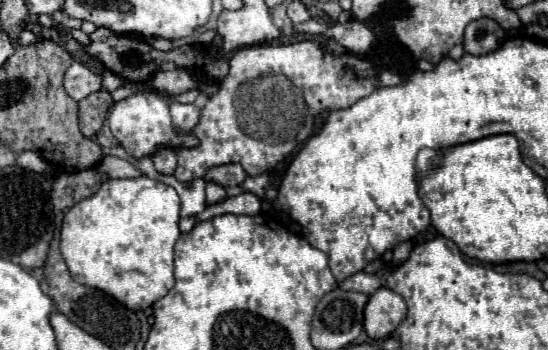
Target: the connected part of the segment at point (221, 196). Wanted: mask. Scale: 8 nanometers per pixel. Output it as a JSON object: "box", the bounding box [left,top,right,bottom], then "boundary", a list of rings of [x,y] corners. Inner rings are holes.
{"box":[206,182,226,204],"boundary":[[[210,182],[210,184],[206,186],[206,198],[208,198],[208,202],[210,202],[210,204],[216,204],[216,202],[226,200],[226,192],[224,192],[224,188],[222,188],[220,184]]]}

